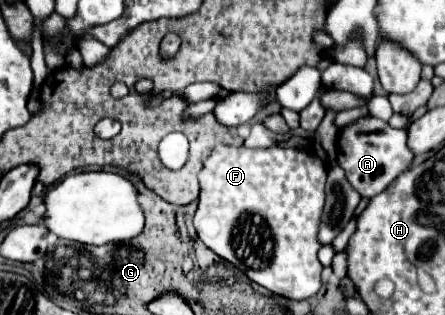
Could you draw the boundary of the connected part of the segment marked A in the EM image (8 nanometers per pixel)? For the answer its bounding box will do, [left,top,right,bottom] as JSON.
[337,118,415,198]

